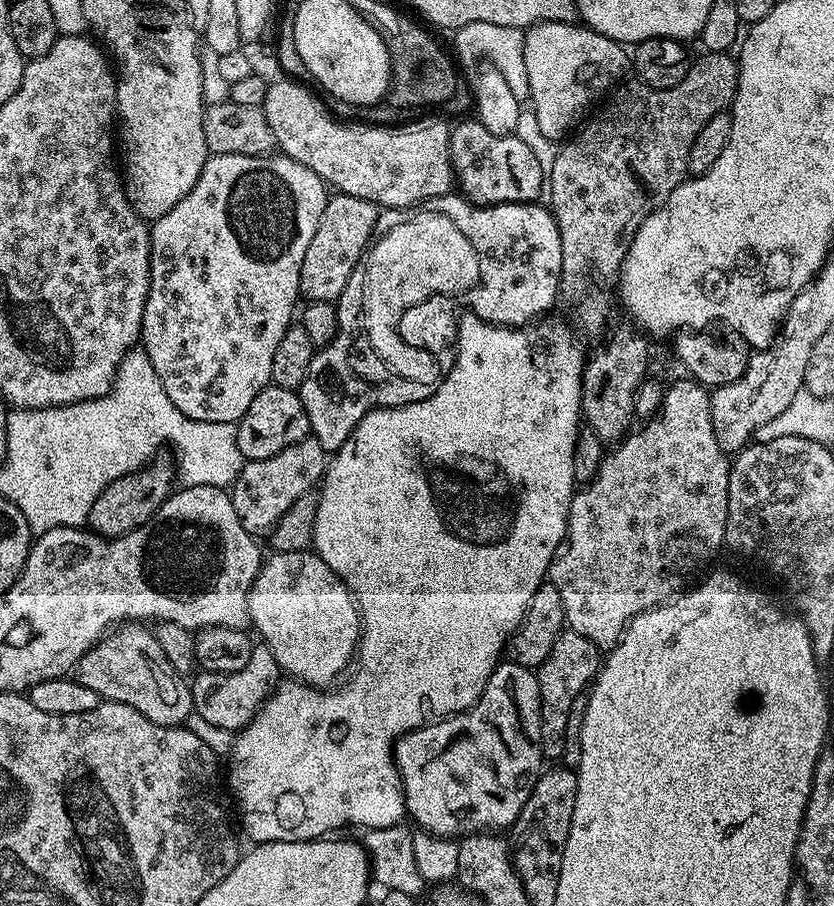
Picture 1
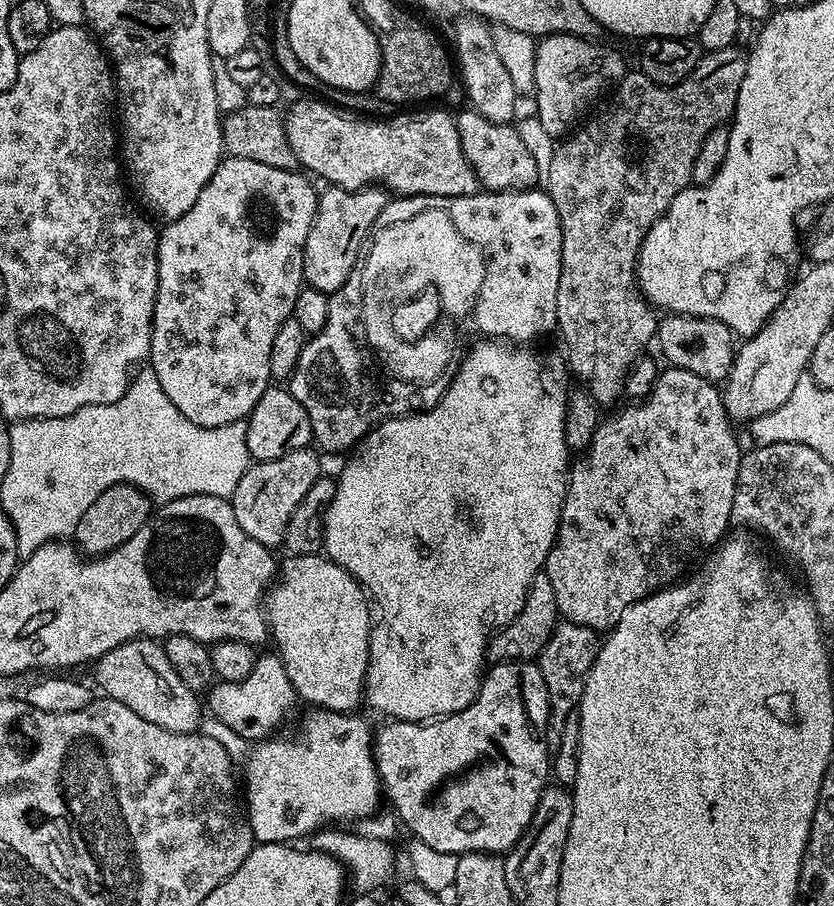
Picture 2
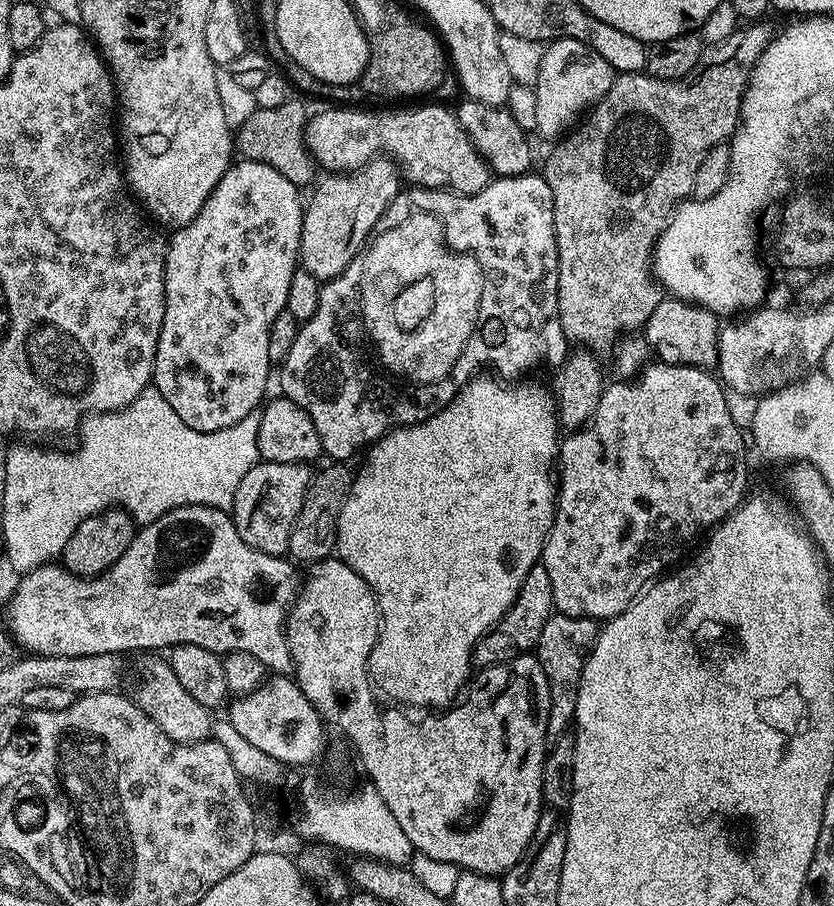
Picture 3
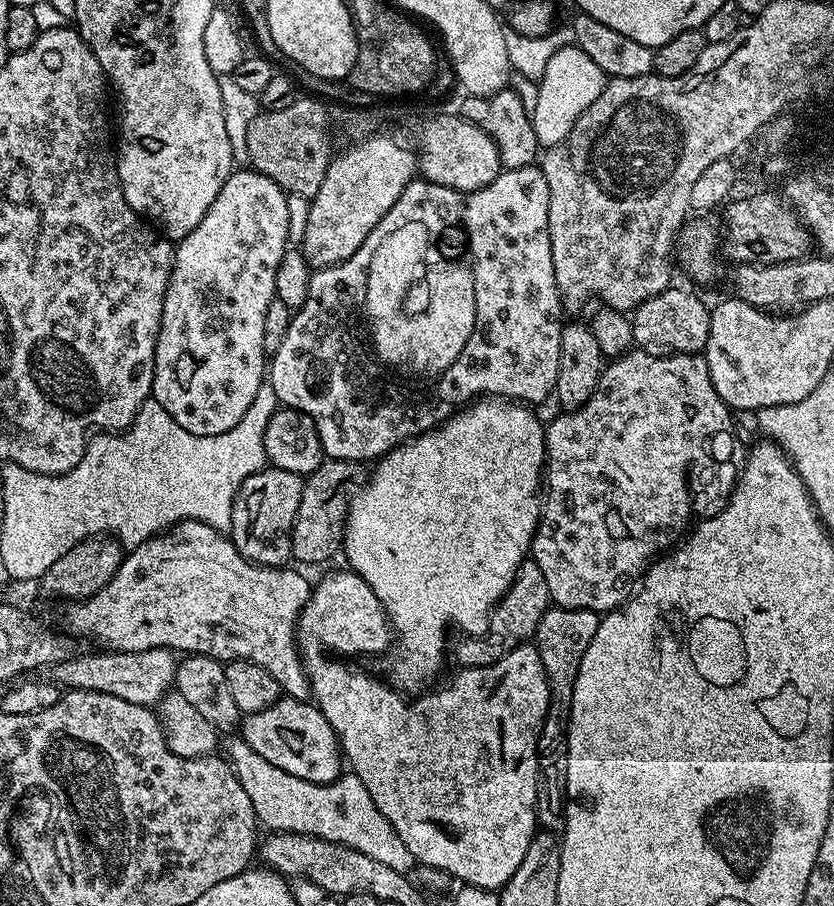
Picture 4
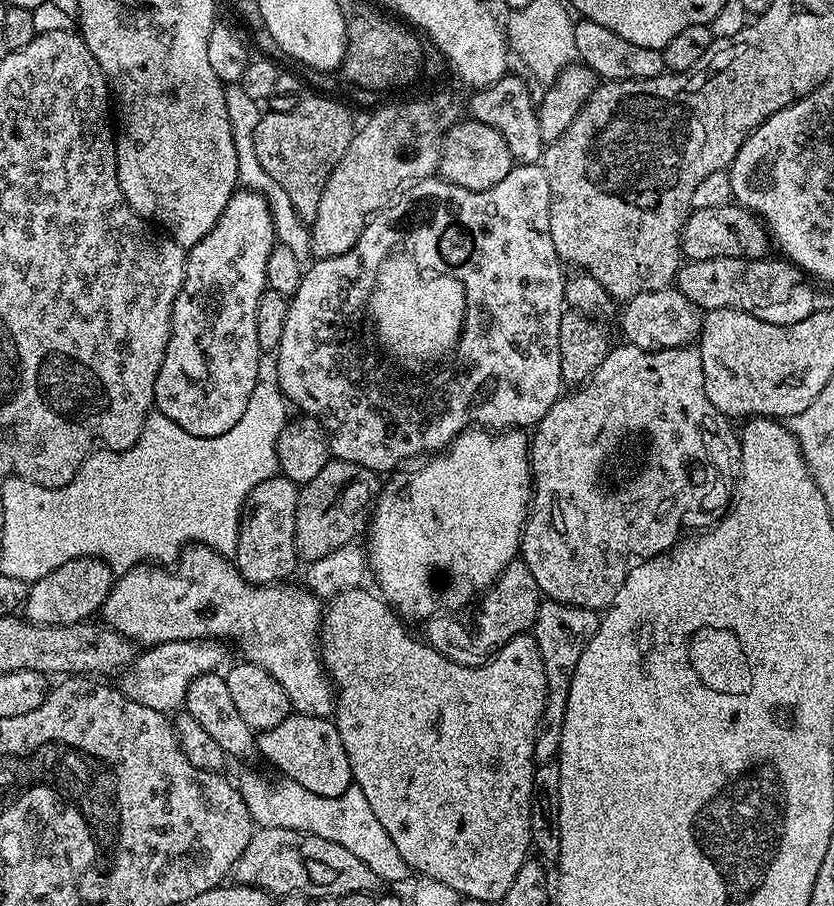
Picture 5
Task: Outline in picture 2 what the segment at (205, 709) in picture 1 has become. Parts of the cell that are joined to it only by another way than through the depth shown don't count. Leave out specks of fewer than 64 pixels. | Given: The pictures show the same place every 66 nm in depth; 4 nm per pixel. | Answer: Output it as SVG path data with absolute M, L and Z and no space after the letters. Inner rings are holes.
M257 655L254 670L250 670L246 679L238 682L220 680L213 683L206 692L207 711L218 718L218 722L226 722L234 734L242 734L242 738L249 742L271 737L279 729L276 727L287 718L292 703L298 700L296 688L290 678L286 678L286 666L280 661L279 655L271 655Z

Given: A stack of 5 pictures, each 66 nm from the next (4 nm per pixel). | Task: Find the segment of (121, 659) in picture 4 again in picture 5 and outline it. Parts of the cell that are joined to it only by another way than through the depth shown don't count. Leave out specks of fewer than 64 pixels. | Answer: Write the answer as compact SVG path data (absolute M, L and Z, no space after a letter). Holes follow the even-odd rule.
M175 640L174 642L162 642L145 647L144 652L135 657L132 663L124 669L118 680L118 687L124 695L129 696L134 702L142 706L150 706L150 710L158 710L165 714L172 714L183 705L186 698L186 690L198 678L207 672L215 672L224 660L225 645L219 640Z

